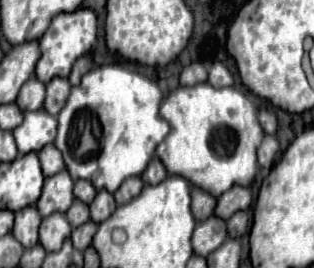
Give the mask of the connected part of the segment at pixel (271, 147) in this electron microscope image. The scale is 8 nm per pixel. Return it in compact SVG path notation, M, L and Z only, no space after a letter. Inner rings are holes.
M267 134L267 136L263 138L263 142L261 142L261 146L257 148L257 162L259 162L259 166L261 166L263 170L271 170L271 166L273 166L273 162L275 162L277 150L279 150L277 138Z

